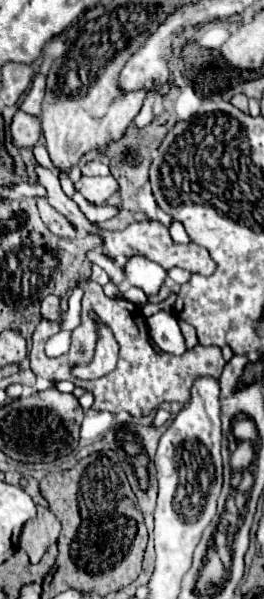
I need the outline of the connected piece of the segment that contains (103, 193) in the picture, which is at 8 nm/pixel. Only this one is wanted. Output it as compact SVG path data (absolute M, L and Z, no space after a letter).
M82 176L78 182L74 182L74 188L92 204L104 204L112 194L118 192L118 184L112 176L106 178L86 178Z

